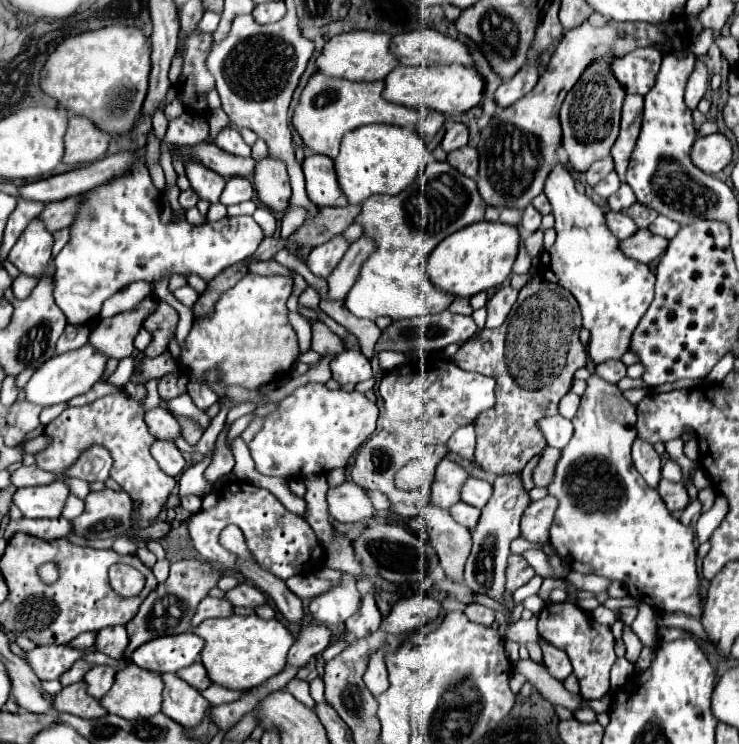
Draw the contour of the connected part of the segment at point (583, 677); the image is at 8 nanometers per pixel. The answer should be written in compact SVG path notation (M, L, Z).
M574 601L548 603L538 615L538 633L544 641L564 649L572 661L574 675L580 681L580 695L584 699L600 699L610 691L610 667L616 661L614 635L608 625L600 625L592 615L580 609Z

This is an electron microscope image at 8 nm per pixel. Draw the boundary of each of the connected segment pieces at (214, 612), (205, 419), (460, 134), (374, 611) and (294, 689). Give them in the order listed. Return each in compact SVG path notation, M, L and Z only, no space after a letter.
M206 597L200 605L198 605L198 611L192 619L192 627L200 625L204 619L210 619L210 617L230 617L234 613L234 607L230 601L226 599L216 599L216 597Z
M184 393L184 395L180 395L180 397L174 397L172 401L168 401L168 411L170 411L172 415L186 417L186 419L198 423L198 427L200 427L202 431L206 431L208 425L210 425L210 417L208 417L206 413L200 413L200 409L196 409L196 405L194 405L194 401L190 399L188 393Z
M452 123L448 127L448 131L446 131L440 145L442 145L442 149L446 153L450 153L450 151L454 151L458 147L464 147L466 143L468 143L468 127L464 123Z
M366 593L362 597L362 605L360 605L358 613L354 617L350 617L348 621L344 621L344 625L350 635L360 639L360 637L372 635L380 627L380 621L382 621L382 615L374 603L374 597Z
M292 679L288 685L286 685L286 691L288 693L292 693L298 701L302 701L304 705L308 705L310 709L314 709L314 699L310 697L310 683L308 681L304 681L304 679Z

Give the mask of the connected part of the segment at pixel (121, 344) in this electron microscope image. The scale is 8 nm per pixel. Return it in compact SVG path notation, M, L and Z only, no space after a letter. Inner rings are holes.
M150 293L136 309L128 313L118 313L110 319L100 319L96 329L90 333L90 345L100 349L104 355L114 359L124 359L134 353L134 337L138 335L142 323L156 309L158 297Z

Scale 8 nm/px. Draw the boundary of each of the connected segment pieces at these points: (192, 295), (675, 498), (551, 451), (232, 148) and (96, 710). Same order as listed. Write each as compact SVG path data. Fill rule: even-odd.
M184 285L184 287L178 287L174 293L172 293L182 305L186 305L186 307L192 307L194 303L196 303L196 299L198 299L198 295L196 295L196 291L190 287L190 285Z
M660 479L658 493L664 499L668 511L682 511L690 503L690 497L688 497L684 483L672 483L668 479Z
M546 447L542 451L542 457L532 473L534 477L534 483L538 487L548 487L552 483L552 477L554 477L554 471L556 471L556 461L560 459L560 449L554 449L554 447Z
M234 125L224 127L224 129L216 135L214 143L216 143L220 149L228 151L228 153L242 155L242 157L250 157L250 147L244 143L244 139L242 139L240 131L238 131Z
M84 681L76 685L68 685L58 695L54 695L52 709L58 713L70 713L70 715L78 715L84 719L96 719L108 713L104 711L98 699L88 695Z

